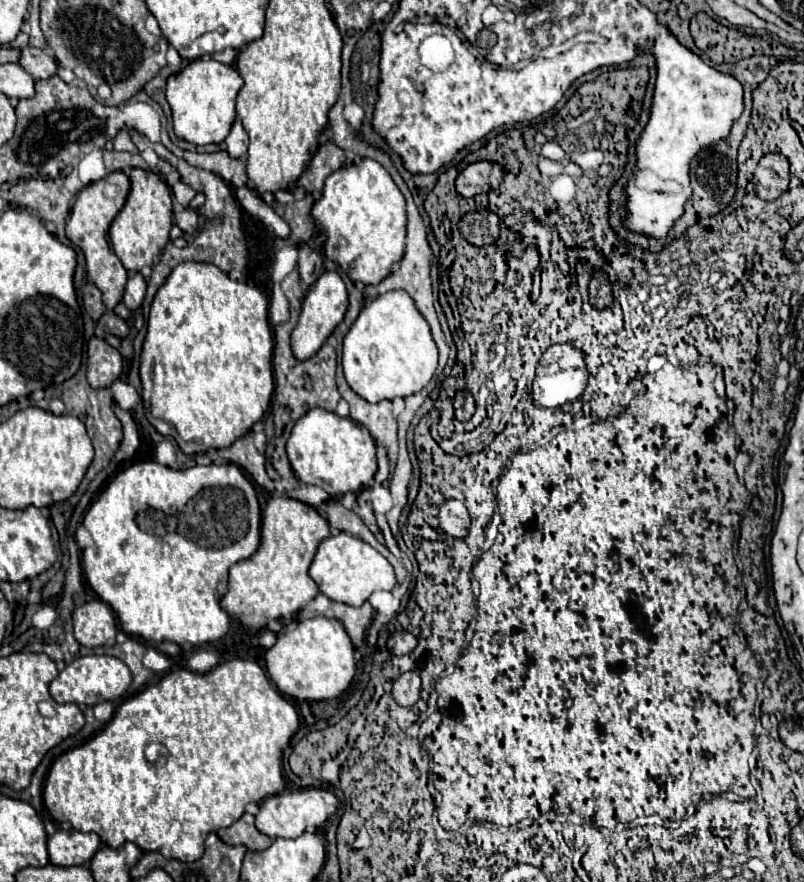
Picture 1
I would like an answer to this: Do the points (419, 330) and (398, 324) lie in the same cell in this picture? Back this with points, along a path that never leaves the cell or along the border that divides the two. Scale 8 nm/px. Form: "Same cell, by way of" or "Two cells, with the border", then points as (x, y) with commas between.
Same cell, by way of (409, 325)

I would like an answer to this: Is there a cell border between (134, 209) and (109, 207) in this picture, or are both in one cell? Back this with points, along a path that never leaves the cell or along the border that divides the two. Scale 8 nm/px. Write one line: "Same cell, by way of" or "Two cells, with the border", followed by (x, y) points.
Two cells, with the border (131, 182), (131, 191), (128, 195), (127, 203), (124, 205), (124, 208), (120, 211), (120, 214), (114, 219), (114, 222), (111, 224), (109, 235)

